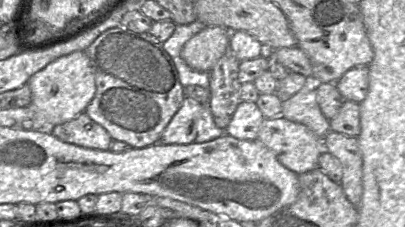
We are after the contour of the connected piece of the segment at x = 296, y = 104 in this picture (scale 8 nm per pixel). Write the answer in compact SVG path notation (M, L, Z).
M312 82L290 98L283 99L281 116L306 126L318 137L324 137L331 130L329 120L319 108L316 85Z

